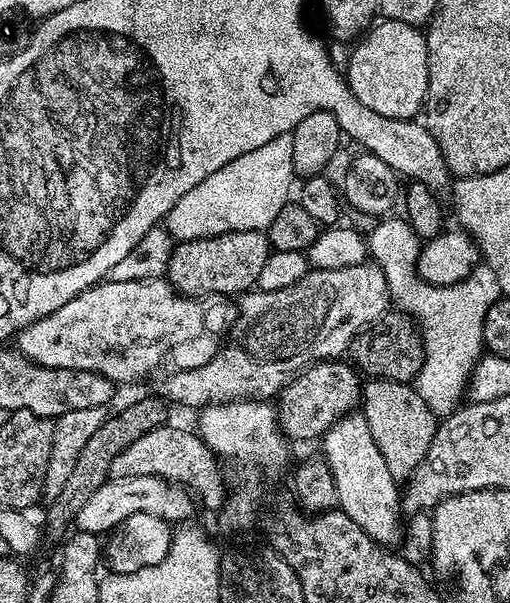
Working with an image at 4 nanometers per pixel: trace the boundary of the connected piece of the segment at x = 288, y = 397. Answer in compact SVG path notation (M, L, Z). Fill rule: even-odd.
M345 361L315 363L311 367L306 367L282 389L277 407L277 420L281 423L281 430L290 440L320 440L331 425L338 423L344 415L350 414L360 404L362 376L348 362L346 363Z

